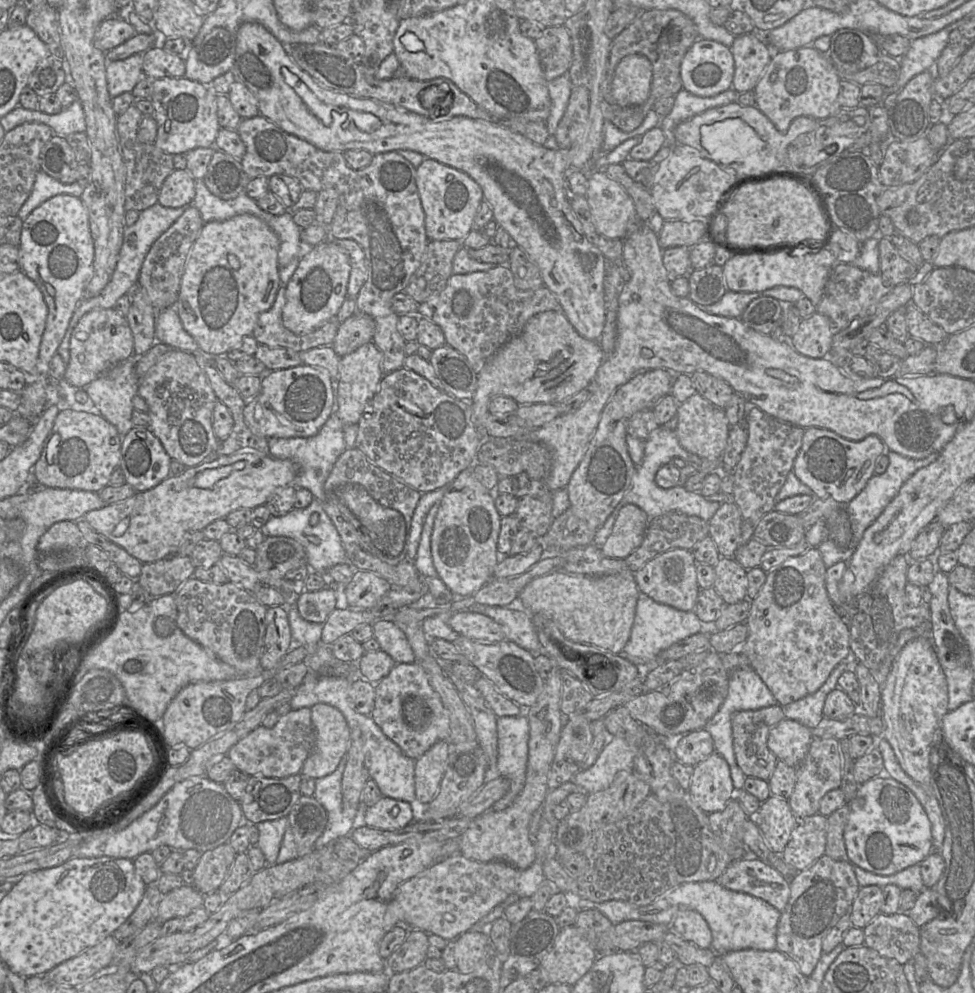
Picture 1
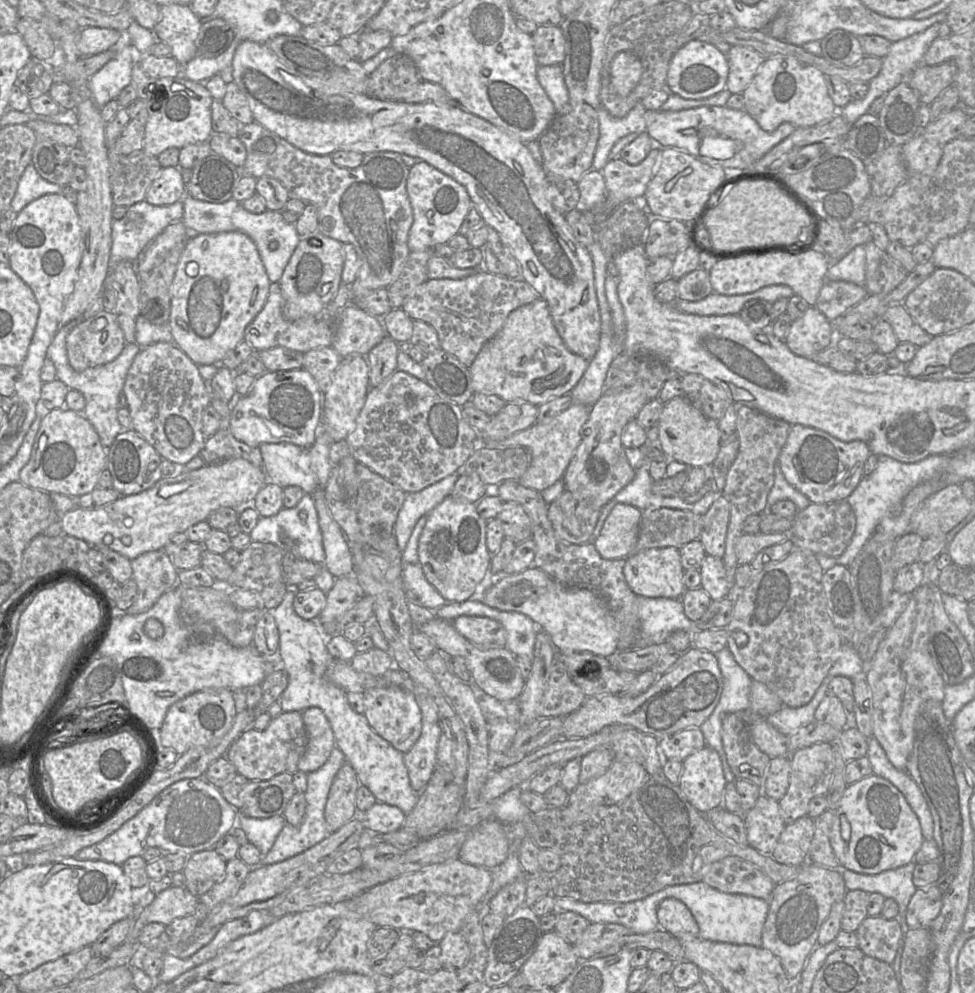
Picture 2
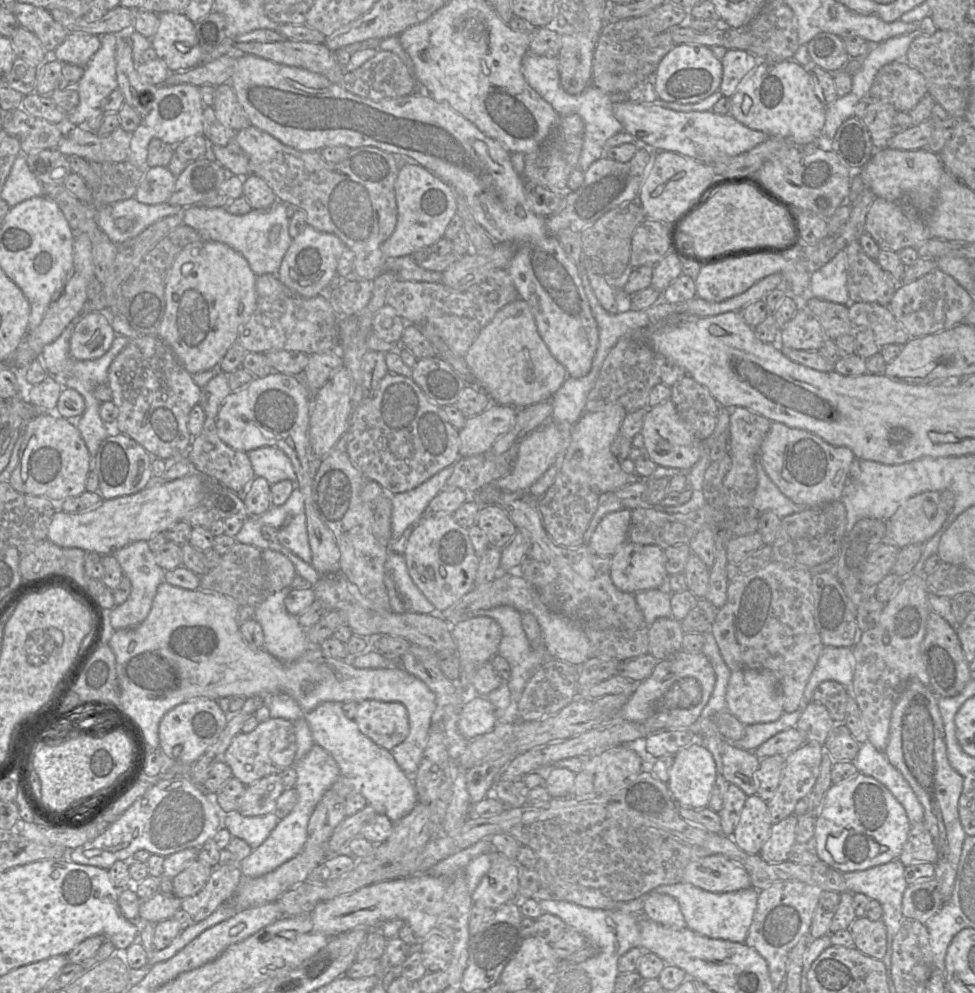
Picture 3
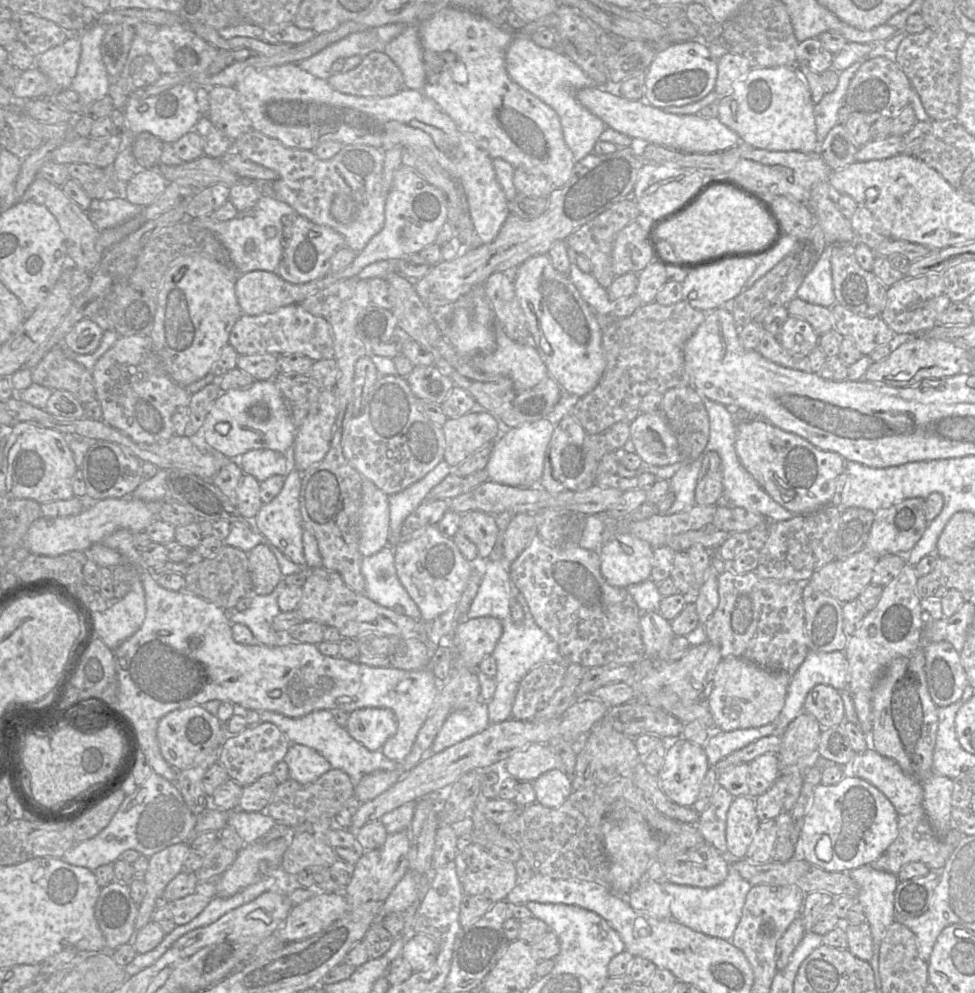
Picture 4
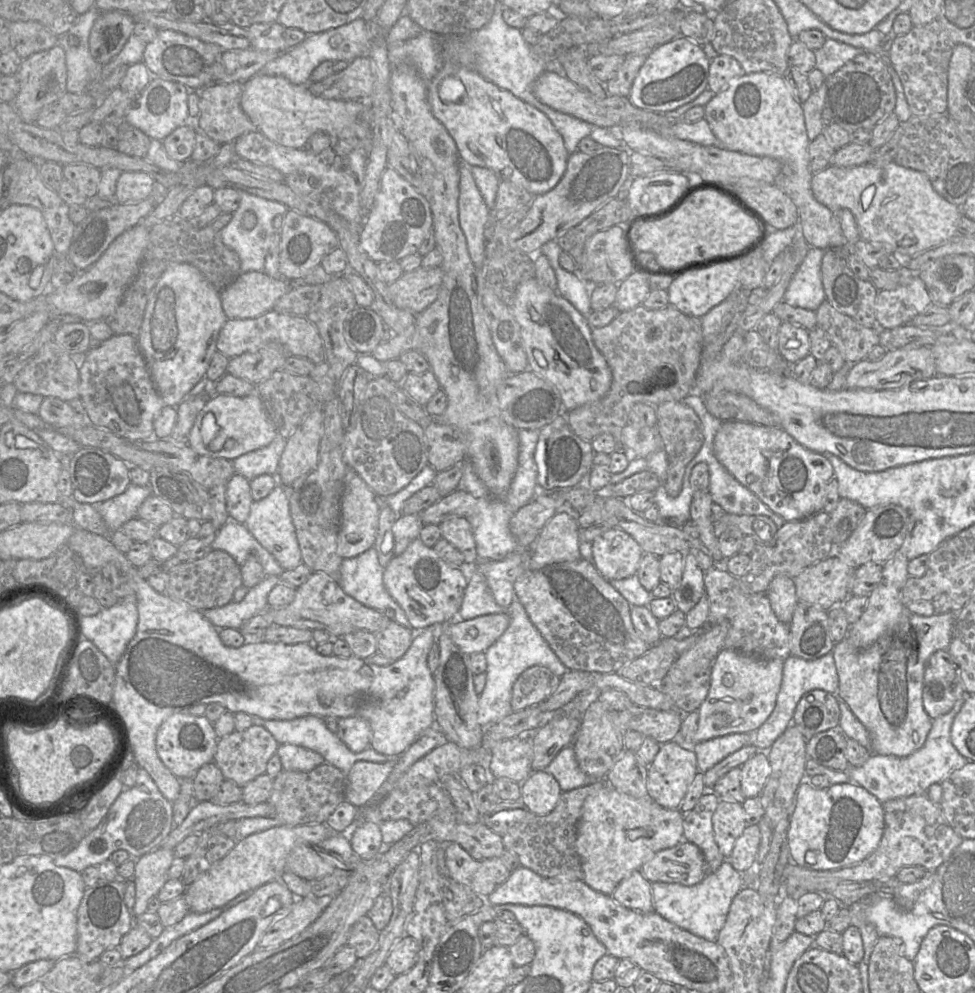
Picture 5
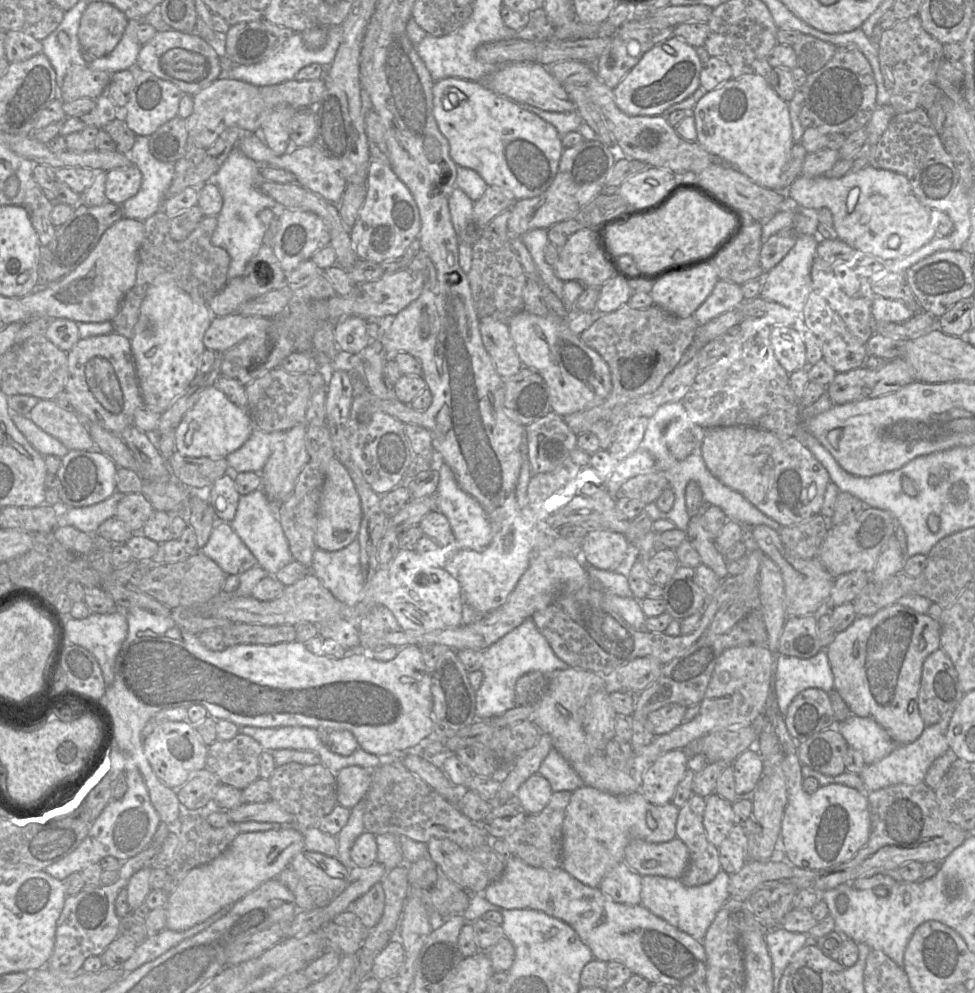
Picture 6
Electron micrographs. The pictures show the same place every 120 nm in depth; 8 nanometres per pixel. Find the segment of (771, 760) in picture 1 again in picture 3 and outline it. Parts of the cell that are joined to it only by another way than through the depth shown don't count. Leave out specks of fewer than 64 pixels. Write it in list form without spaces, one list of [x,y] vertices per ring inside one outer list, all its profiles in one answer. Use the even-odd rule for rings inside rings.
[[[724,740],[721,746],[722,776],[738,786],[747,796],[756,795],[756,771],[760,760],[754,751],[746,751]]]

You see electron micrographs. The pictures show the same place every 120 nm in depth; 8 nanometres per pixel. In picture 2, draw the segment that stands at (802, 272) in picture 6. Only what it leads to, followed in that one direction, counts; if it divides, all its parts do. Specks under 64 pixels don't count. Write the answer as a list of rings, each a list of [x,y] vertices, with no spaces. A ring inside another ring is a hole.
[[[858,245],[841,260],[831,263],[826,274],[826,281],[847,281],[858,285],[864,285],[865,274],[865,246]]]

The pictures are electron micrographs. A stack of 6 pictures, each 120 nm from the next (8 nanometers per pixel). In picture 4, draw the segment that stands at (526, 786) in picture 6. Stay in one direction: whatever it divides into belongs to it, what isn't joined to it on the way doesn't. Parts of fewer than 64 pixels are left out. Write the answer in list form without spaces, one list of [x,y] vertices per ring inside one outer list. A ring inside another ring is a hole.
[[[553,769],[532,782],[536,793],[536,803],[547,808],[557,808],[572,793],[572,780],[565,772]]]

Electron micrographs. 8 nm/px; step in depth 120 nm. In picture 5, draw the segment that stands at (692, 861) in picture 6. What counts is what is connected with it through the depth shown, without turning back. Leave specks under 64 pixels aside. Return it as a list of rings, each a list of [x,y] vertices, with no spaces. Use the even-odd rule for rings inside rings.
[[[706,788],[694,808],[683,814],[683,839],[695,844],[702,852],[707,873],[715,872],[725,861],[723,854],[714,838],[712,816],[721,799],[715,794],[713,788]]]

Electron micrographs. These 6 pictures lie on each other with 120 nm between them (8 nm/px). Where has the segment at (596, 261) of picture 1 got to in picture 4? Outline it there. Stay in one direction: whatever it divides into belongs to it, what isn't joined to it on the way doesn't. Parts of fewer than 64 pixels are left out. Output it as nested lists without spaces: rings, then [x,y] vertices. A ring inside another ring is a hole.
[[[298,63],[249,71],[235,89],[252,129],[287,147],[313,150],[327,141],[371,145],[382,151],[409,147],[435,162],[464,189],[470,218],[483,244],[494,240],[510,215],[509,201],[497,181],[493,159],[421,90],[402,89],[386,97],[345,94],[333,89],[327,80],[304,71]],[[547,254],[533,256],[521,263],[515,269],[513,285],[532,336],[532,345],[546,365],[549,377],[558,383],[563,392],[579,398],[591,392],[598,385],[606,367],[602,330],[595,313],[576,286],[567,275],[555,270]]]

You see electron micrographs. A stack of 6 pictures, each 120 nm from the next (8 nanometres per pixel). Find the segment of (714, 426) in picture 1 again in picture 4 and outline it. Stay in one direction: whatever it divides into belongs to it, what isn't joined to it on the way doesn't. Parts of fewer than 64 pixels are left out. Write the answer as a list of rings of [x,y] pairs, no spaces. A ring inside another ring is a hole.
[[[661,412],[641,413],[630,423],[630,440],[644,464],[680,464],[676,437]]]

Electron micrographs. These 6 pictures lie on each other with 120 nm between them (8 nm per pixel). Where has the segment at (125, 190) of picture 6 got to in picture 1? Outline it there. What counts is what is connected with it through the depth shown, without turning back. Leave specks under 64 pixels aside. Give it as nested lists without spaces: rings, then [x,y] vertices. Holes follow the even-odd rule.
[[[175,169],[163,182],[158,203],[164,207],[188,207],[196,195],[195,179],[187,169]]]

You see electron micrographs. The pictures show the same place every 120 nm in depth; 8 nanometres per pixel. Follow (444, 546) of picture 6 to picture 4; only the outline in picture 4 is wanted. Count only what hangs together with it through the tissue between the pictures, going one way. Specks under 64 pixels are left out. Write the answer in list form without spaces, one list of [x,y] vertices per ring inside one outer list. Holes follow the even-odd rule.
[[[482,511],[464,513],[459,528],[460,532],[476,545],[480,560],[492,557],[499,544],[500,536],[495,515]]]

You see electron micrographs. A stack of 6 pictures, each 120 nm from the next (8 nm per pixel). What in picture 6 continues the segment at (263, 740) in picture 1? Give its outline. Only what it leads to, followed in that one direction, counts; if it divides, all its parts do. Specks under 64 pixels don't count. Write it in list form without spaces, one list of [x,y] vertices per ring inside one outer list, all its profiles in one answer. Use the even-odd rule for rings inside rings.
[[[238,733],[229,740],[216,740],[207,749],[206,767],[211,770],[219,783],[243,790],[259,778],[259,755],[263,747],[252,737]]]

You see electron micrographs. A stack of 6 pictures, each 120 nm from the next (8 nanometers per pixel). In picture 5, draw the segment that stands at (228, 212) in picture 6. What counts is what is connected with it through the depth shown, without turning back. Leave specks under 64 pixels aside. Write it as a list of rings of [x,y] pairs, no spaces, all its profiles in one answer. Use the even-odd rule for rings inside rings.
[[[243,190],[239,191],[239,194],[239,207],[232,213],[231,221],[219,231],[219,235],[222,242],[237,253],[241,273],[249,271],[263,272],[265,257],[272,241],[272,236],[277,231],[273,226],[273,219],[277,215],[284,216],[289,208],[280,202],[268,200]],[[247,211],[252,211],[256,216],[256,225],[251,230],[244,229],[241,224],[243,214]]]

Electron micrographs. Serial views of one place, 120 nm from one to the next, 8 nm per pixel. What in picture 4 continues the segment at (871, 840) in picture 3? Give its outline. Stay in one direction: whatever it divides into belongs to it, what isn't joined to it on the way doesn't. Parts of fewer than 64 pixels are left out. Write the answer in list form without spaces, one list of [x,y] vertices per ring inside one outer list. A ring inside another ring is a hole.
[[[845,776],[835,785],[819,784],[797,842],[797,857],[828,872],[848,873],[877,860],[898,835],[898,816],[889,799],[868,781]]]

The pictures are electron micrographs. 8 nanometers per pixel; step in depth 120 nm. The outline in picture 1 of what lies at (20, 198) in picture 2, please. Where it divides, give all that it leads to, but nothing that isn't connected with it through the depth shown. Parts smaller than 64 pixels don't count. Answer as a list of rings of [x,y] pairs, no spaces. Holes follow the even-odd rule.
[[[39,171],[31,194],[20,208],[17,217],[22,221],[25,220],[34,209],[56,195],[68,194],[80,198],[84,189],[78,182],[63,184],[45,172]]]

